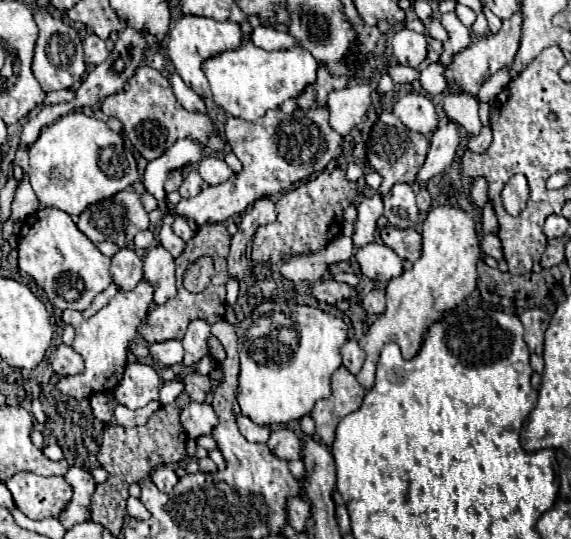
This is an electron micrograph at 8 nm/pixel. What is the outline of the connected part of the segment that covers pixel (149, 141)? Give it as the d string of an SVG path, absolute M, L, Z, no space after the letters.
M142 65L136 69L134 77L128 81L130 89L116 93L108 97L102 107L106 115L114 115L116 119L122 121L124 125L124 135L132 141L132 145L140 151L140 155L148 161L160 157L172 141L178 137L198 137L200 143L208 141L212 127L212 121L208 115L198 113L198 111L186 111L174 97L172 85L168 77L162 75L162 71L152 69L148 65Z

